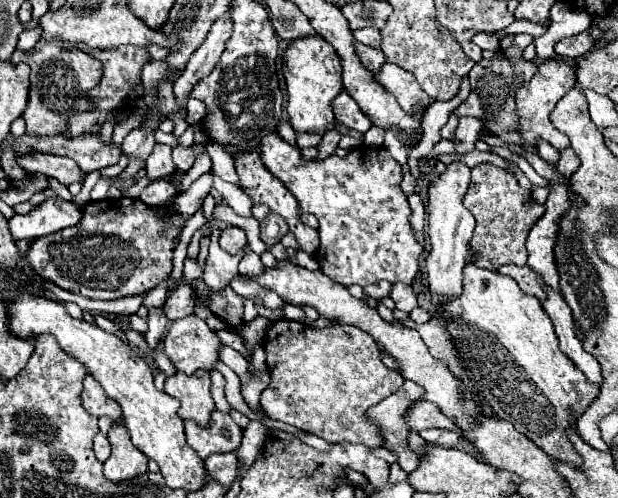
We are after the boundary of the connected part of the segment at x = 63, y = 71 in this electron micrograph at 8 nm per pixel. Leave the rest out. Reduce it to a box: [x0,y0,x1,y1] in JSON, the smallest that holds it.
[22,39,102,135]

